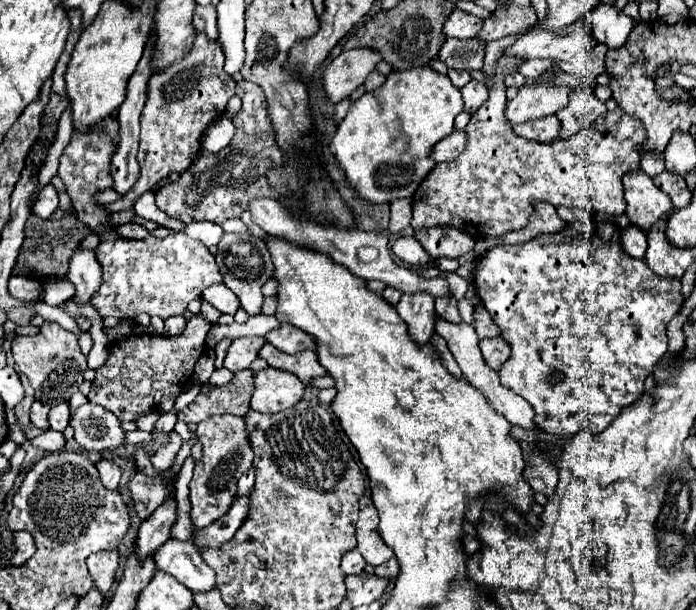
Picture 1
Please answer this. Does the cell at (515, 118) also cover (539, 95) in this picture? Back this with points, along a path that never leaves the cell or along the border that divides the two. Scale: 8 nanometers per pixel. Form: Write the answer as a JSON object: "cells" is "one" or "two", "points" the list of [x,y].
{"cells":"one","points":[[531,99]]}

